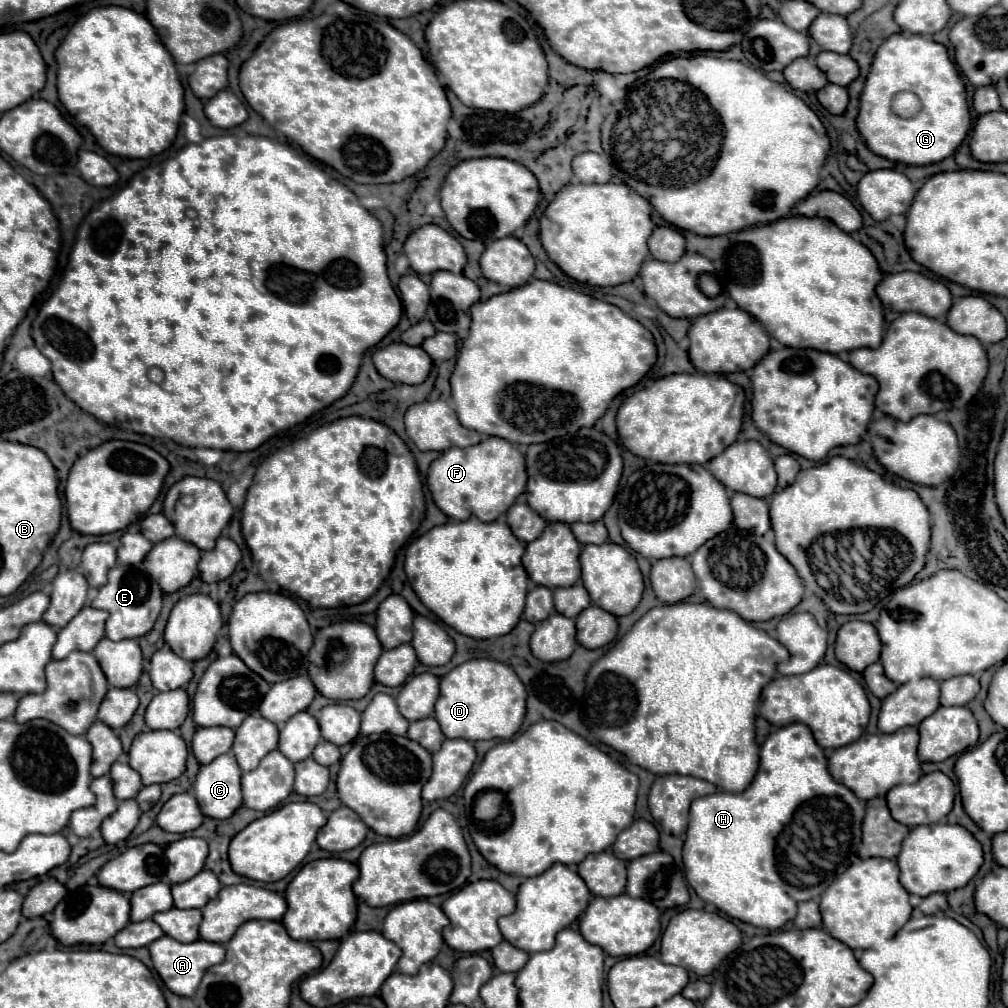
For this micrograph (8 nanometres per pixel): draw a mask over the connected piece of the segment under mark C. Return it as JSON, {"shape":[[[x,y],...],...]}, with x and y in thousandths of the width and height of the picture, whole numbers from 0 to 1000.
{"shape":[[[220,748],[214,754],[210,754],[208,758],[202,758],[198,762],[194,776],[192,776],[192,790],[194,790],[196,800],[198,800],[202,810],[222,813],[234,806],[234,802],[240,798],[238,770],[240,770],[240,764],[238,764],[238,760],[230,748]]]}

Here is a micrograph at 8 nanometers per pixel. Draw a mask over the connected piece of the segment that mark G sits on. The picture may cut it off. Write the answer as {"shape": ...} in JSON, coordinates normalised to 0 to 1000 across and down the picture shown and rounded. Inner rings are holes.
{"shape":[[[897,32],[885,34],[881,40],[877,40],[877,44],[869,50],[867,62],[863,65],[863,73],[859,77],[859,83],[853,95],[853,113],[849,117],[849,125],[855,137],[859,139],[859,145],[867,153],[887,161],[917,165],[917,163],[927,163],[944,155],[963,128],[963,120],[961,105],[958,103],[957,84],[952,77],[952,71],[948,69],[946,62],[940,56],[940,48],[913,34],[897,34]],[[891,91],[907,91],[913,97],[915,107],[909,115],[895,117],[885,111],[883,103]]]}

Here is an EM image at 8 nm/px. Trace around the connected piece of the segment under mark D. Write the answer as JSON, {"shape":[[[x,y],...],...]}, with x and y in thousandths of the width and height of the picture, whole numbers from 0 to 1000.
{"shape":[[[464,655],[437,673],[437,692],[431,704],[433,704],[433,714],[437,716],[437,722],[442,732],[460,732],[464,736],[488,734],[488,732],[504,734],[518,720],[522,708],[522,692],[524,692],[522,683],[506,661],[494,655]]]}

